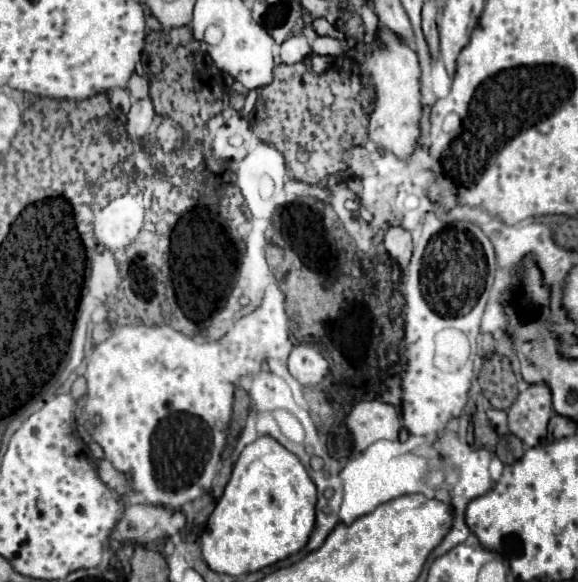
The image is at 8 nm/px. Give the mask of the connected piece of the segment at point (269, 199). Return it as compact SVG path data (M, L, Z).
M259 144L255 146L235 168L237 172L237 188L241 190L245 202L247 202L247 208L251 210L251 214L255 218L263 218L263 220L269 220L277 208L275 204L275 198L277 194L283 190L285 182L287 182L287 172L285 172L285 160L283 160L283 154L269 146L269 144Z

